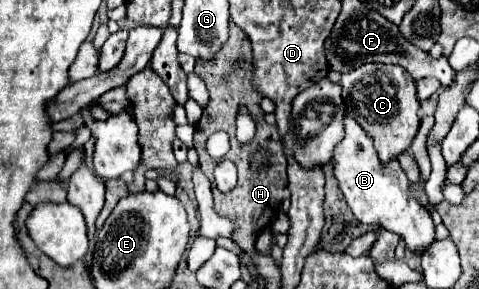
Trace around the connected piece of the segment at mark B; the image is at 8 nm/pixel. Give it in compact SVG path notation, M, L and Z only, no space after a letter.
M345 118L345 138L335 148L333 172L339 180L339 188L345 194L351 212L361 224L375 224L385 230L397 232L399 236L403 236L407 248L413 252L423 252L435 240L433 220L411 194L409 180L401 170L397 158L383 164L377 156L373 140L353 118Z

